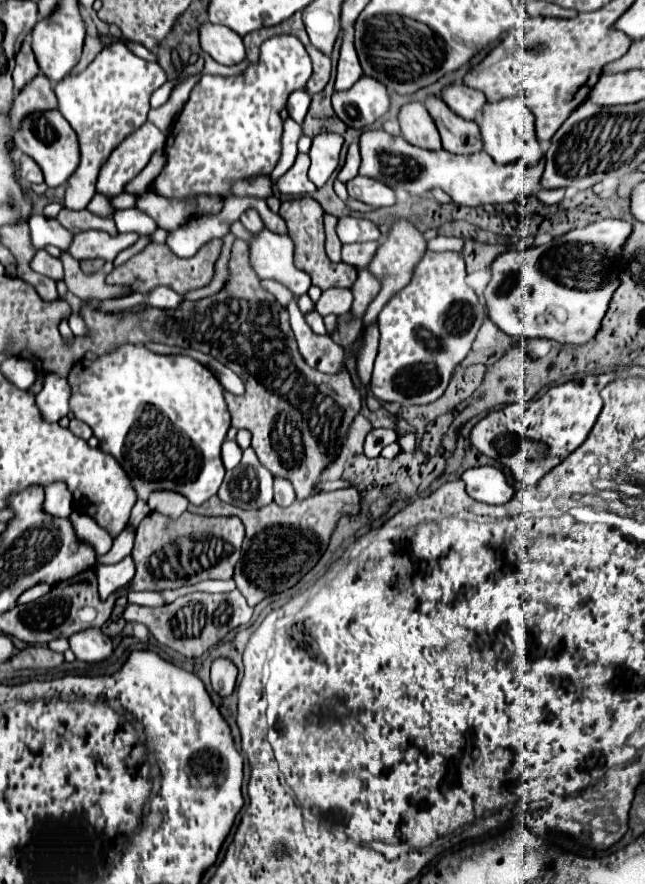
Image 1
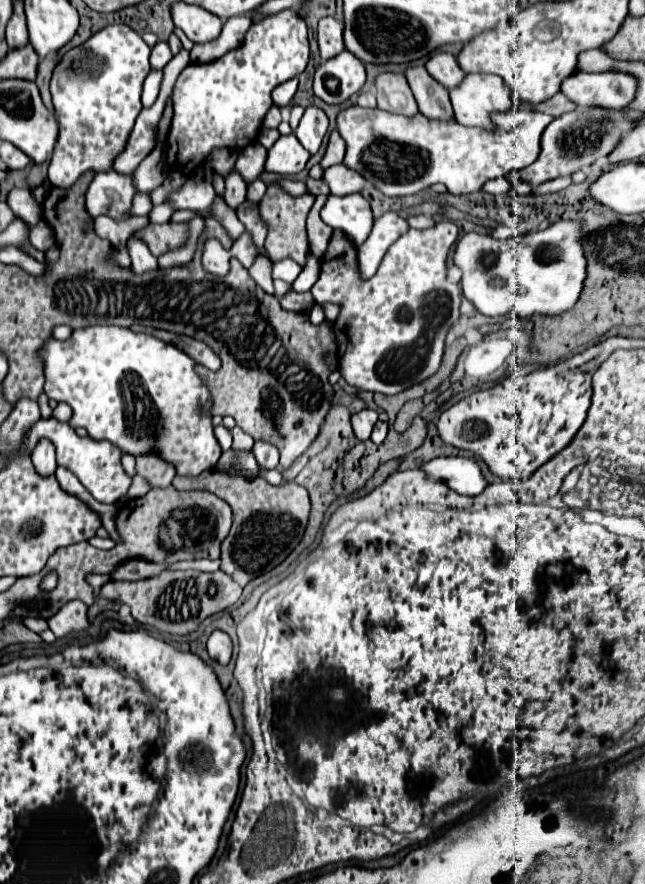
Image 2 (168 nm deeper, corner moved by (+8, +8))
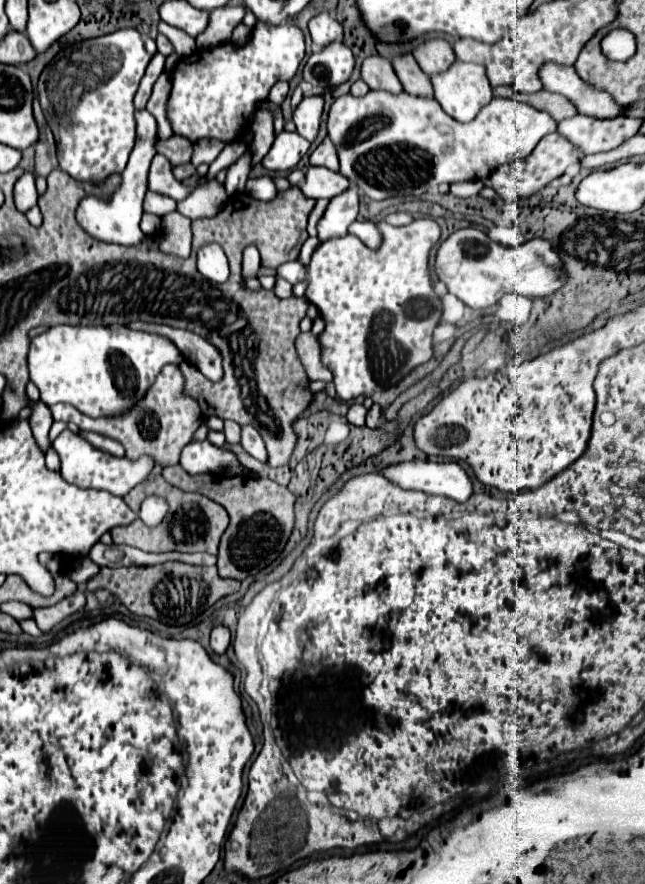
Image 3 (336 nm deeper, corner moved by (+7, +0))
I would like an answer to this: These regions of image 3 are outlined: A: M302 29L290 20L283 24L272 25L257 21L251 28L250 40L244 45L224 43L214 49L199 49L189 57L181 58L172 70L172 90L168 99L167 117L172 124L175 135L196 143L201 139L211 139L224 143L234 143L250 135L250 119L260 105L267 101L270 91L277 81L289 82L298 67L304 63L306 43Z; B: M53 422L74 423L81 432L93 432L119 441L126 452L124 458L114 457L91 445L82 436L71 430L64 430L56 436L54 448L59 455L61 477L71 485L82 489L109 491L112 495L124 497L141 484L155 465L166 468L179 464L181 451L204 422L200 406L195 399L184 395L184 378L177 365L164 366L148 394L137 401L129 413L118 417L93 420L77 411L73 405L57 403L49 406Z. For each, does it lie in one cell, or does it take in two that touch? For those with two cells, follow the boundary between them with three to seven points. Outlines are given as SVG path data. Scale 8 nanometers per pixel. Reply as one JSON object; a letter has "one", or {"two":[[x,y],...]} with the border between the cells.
{"A":"one","B":{"two":[[126,457],[134,461],[146,455],[152,459],[154,466]]}}

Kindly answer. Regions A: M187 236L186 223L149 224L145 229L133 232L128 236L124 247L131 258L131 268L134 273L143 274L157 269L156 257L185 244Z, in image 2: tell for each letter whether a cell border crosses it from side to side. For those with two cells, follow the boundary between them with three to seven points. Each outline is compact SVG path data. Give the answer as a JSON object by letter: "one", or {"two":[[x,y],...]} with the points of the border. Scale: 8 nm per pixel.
{"A":{"two":[[136,232],[135,234],[145,242],[156,256]]}}

